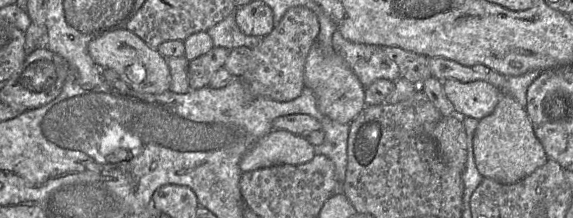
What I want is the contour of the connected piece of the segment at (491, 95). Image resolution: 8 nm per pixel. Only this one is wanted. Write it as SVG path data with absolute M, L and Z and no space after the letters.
M446 79L442 84L456 114L477 120L491 114L503 94L502 89L482 80L461 82Z

